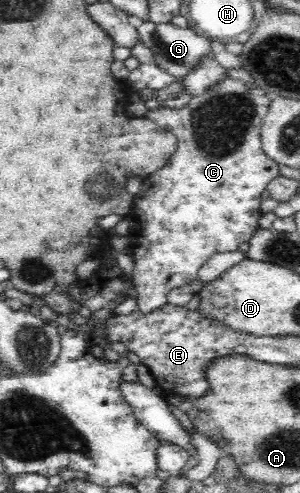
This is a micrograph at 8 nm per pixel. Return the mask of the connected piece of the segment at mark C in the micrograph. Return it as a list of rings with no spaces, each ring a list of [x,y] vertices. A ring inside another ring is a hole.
[[[227,78],[193,97],[181,109],[159,106],[148,110],[144,116],[170,130],[178,140],[178,147],[165,167],[143,179],[140,191],[135,195],[134,207],[126,215],[130,221],[126,236],[130,240],[134,262],[132,280],[137,292],[138,310],[150,311],[168,304],[168,291],[200,278],[199,271],[211,255],[235,252],[238,245],[249,241],[260,228],[258,219],[263,214],[260,195],[280,177],[280,167],[262,151],[261,146],[261,127],[270,111],[270,103],[264,90],[258,87],[250,90],[244,82]]]

